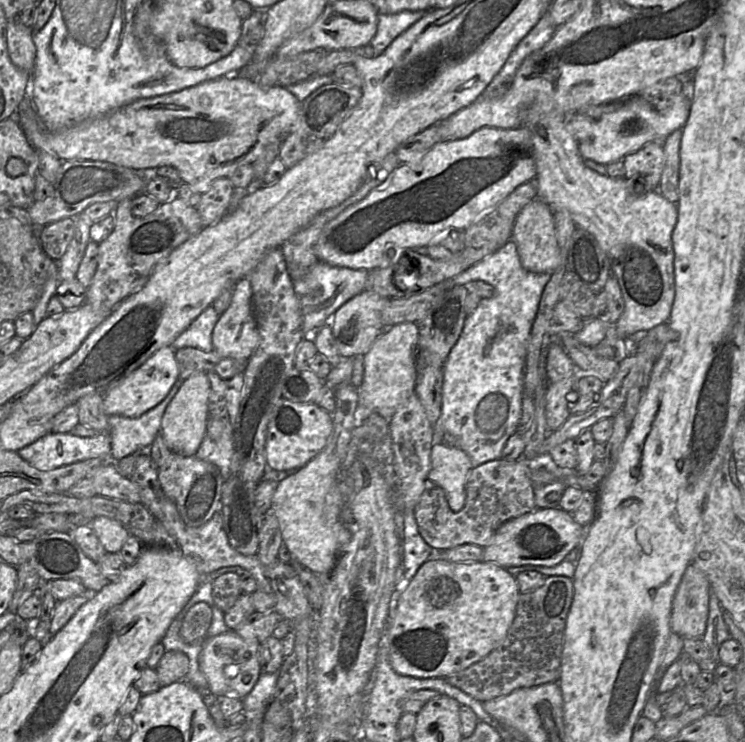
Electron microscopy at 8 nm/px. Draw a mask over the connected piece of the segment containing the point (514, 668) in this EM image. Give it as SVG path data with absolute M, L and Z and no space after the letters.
M548 576L539 588L519 594L514 621L504 642L482 660L444 679L480 702L507 695L518 688L558 682L566 620L573 600L573 580L566 576Z

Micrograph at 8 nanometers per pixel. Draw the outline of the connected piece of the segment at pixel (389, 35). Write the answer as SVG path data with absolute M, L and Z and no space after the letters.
M405 10L396 14L379 14L377 31L370 43L375 50L375 57L381 55L398 36L423 18L427 12Z

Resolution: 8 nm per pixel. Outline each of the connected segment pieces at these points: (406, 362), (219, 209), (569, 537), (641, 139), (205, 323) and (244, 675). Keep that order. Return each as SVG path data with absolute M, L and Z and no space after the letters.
M417 323L397 324L384 330L363 355L364 374L357 390L358 407L355 413L357 425L371 413L378 413L390 420L396 411L415 394L418 339Z
M221 178L214 181L210 189L201 195L196 209L201 217L203 227L212 226L228 213L233 194L234 186L231 181Z
M560 507L537 508L501 525L483 548L483 561L496 563L506 569L522 565L553 567L561 563L571 550L580 546L584 535L585 528L574 520L571 513Z
M682 84L682 94L673 96L671 105L662 112L657 111L644 97L636 95L613 102L609 110L599 118L592 118L583 113L569 116L568 130L576 139L582 157L606 166L614 161L623 160L626 155L649 143L663 143L672 132L683 128L689 116L694 84Z
M208 307L172 343L174 350L191 347L204 352L213 351L212 332L220 315L214 307Z
M233 630L206 638L199 654L199 665L209 683L209 690L215 696L231 695L239 699L246 697L261 675L259 646L256 640L244 639Z

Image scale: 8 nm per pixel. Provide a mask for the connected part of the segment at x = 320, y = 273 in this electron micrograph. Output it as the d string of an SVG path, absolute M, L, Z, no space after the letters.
M323 262L315 264L300 280L293 282L299 300L305 338L322 325L330 323L335 313L348 301L365 290L368 271L331 266Z

